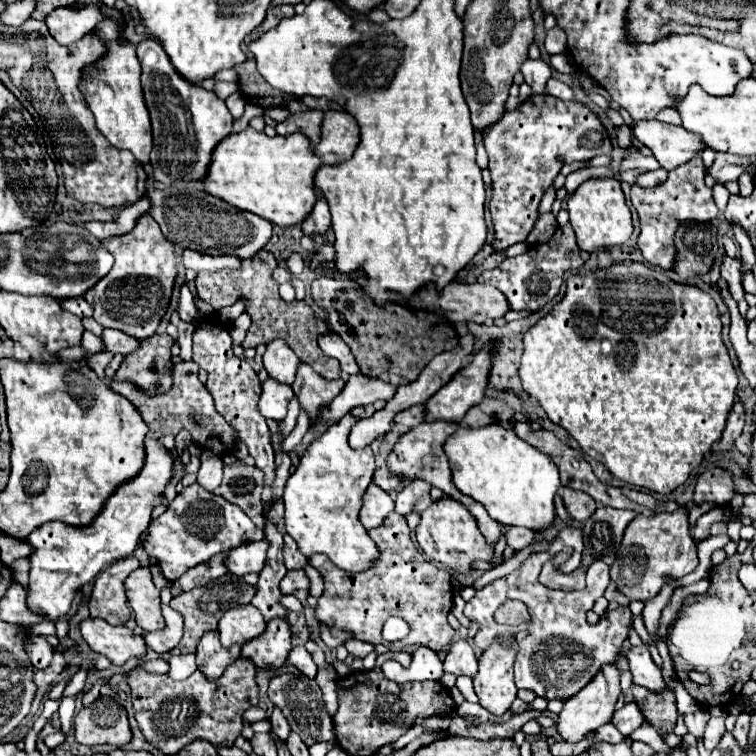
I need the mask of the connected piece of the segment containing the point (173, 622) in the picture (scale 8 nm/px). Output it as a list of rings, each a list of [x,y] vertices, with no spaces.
[[[163,605],[163,617],[167,621],[167,629],[145,633],[147,647],[159,655],[175,649],[179,645],[181,635],[183,635],[183,617],[175,609],[171,609],[169,605]]]

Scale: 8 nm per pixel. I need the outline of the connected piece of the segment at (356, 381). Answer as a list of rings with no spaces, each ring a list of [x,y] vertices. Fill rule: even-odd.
[[[351,375],[343,393],[337,395],[333,399],[333,403],[321,411],[319,421],[341,419],[357,405],[369,405],[379,399],[389,401],[395,395],[395,391],[397,391],[397,387],[391,383],[385,383],[383,379],[371,379],[365,375]]]

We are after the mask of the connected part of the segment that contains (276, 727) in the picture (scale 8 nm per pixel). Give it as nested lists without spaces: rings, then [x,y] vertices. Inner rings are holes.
[[[275,709],[273,713],[271,713],[271,717],[269,717],[269,721],[271,721],[271,725],[273,725],[273,731],[275,731],[275,735],[277,735],[277,739],[279,741],[287,741],[287,737],[289,737],[289,733],[291,733],[291,729],[289,729],[289,723],[285,721],[285,717],[283,717],[283,713],[279,711],[279,709]]]

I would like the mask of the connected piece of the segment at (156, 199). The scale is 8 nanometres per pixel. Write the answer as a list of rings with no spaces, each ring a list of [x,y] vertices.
[[[177,187],[165,191],[149,189],[147,195],[153,201],[149,215],[153,215],[153,219],[159,223],[163,235],[183,249],[193,249],[205,255],[235,255],[249,259],[255,257],[271,239],[273,225],[267,219],[241,211],[203,189],[189,189],[189,195]]]

